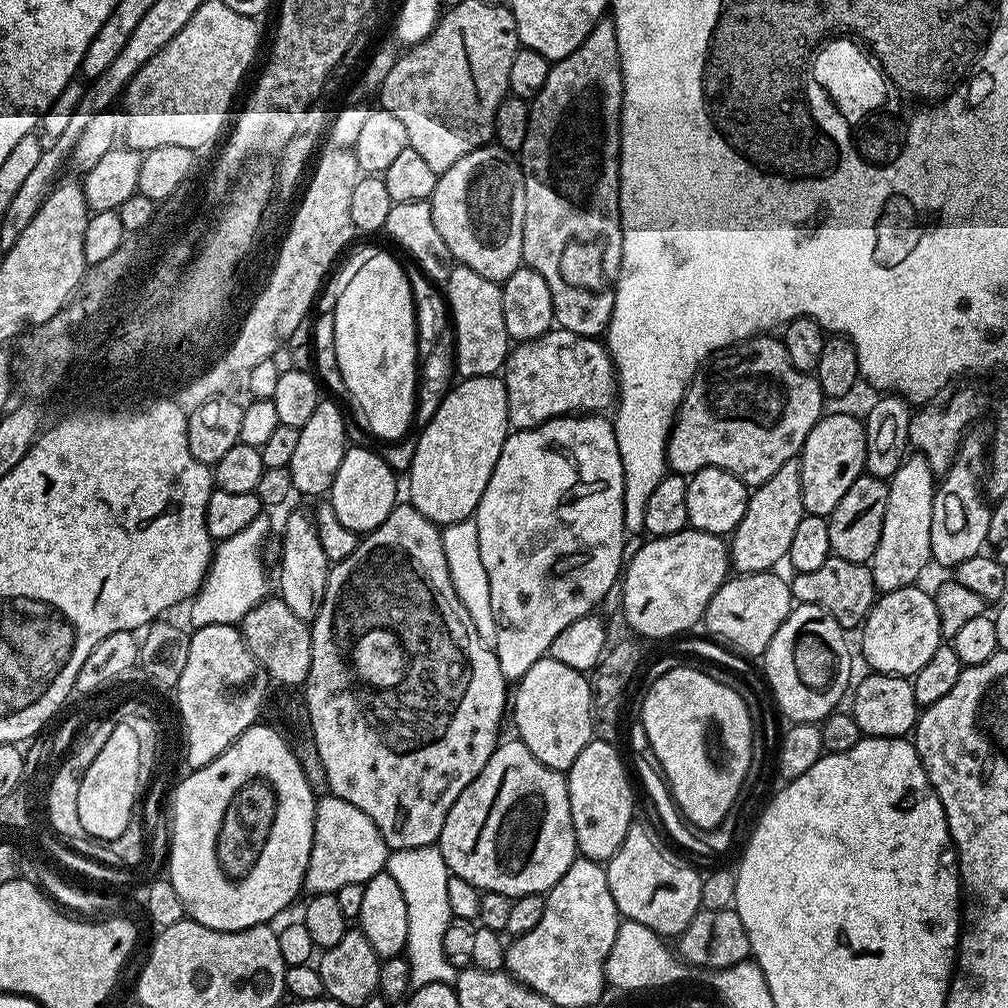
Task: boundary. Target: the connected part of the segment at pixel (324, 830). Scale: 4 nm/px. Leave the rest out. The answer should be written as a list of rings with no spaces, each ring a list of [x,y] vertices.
[[[331,794],[319,797],[314,814],[314,842],[310,846],[303,891],[321,896],[327,892],[334,894],[342,890],[342,886],[363,885],[374,878],[374,874],[385,871],[389,851],[378,826],[374,826],[358,806],[350,806],[350,802]]]

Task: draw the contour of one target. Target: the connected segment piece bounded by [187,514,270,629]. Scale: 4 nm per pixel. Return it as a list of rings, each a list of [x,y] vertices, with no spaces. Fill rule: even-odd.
[[[262,514],[257,520],[250,522],[246,530],[238,530],[234,538],[226,538],[215,545],[208,577],[187,605],[193,629],[215,624],[239,625],[245,614],[269,595],[268,576],[264,573],[264,560],[260,557],[267,536],[267,515]]]

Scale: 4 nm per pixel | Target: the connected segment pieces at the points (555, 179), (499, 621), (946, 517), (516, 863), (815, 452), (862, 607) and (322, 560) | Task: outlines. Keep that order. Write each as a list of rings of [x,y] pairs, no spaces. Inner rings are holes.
[[[601,19],[599,24],[586,34],[582,46],[571,52],[566,58],[552,64],[546,78],[546,86],[536,95],[530,104],[530,126],[526,130],[526,142],[518,153],[520,169],[524,172],[524,189],[526,190],[526,210],[522,218],[522,254],[527,267],[538,270],[550,286],[552,299],[552,319],[559,327],[570,330],[579,336],[599,337],[605,331],[614,310],[616,297],[616,279],[620,277],[620,259],[622,258],[622,226],[620,225],[620,111],[624,105],[624,75],[618,54],[616,27],[611,19]]]
[[[569,414],[566,416],[555,416],[554,419],[548,420],[545,424],[539,424],[533,428],[521,428],[519,430],[509,431],[506,442],[502,446],[502,454],[498,454],[498,466],[494,466],[494,474],[490,474],[490,482],[486,482],[486,494],[482,494],[482,502],[478,502],[476,507],[475,522],[478,530],[478,550],[482,554],[482,566],[486,566],[486,578],[490,582],[490,606],[494,610],[494,622],[496,623],[496,642],[494,651],[498,658],[498,666],[502,666],[502,674],[505,680],[509,682],[519,682],[526,674],[526,670],[530,670],[530,666],[534,666],[534,662],[538,662],[544,656],[548,655],[548,647],[550,642],[554,642],[554,638],[558,638],[558,634],[562,634],[562,630],[566,630],[566,626],[570,626],[570,622],[574,622],[578,618],[589,615],[593,611],[592,608],[608,591],[617,587],[618,581],[622,576],[622,565],[626,560],[626,552],[624,556],[624,539],[626,533],[624,531],[624,471],[622,470],[622,458],[618,454],[618,442],[616,441],[616,429],[611,419],[607,420],[604,414]]]
[[[965,435],[951,468],[939,477],[930,514],[930,550],[932,560],[948,570],[985,551],[990,530],[989,501],[982,491],[982,476],[972,468],[983,469],[986,464],[986,440],[980,436]]]
[[[511,739],[496,745],[482,774],[478,774],[478,778],[474,778],[462,794],[458,794],[458,802],[454,802],[454,806],[450,806],[450,814],[446,814],[446,826],[442,826],[438,847],[449,873],[455,879],[457,876],[470,887],[480,888],[481,893],[497,892],[515,898],[535,892],[548,893],[558,878],[570,870],[572,863],[578,859],[578,853],[565,773],[542,766],[542,762],[526,750],[520,739]]]
[[[832,412],[821,415],[820,420],[806,434],[806,442],[800,448],[800,481],[802,482],[802,506],[810,516],[828,517],[842,502],[842,494],[854,486],[859,476],[865,475],[866,434],[864,421],[848,412]]]
[[[830,555],[826,562],[822,562],[822,566],[818,566],[818,570],[796,572],[793,577],[790,580],[793,601],[796,604],[822,606],[822,610],[826,610],[826,614],[834,617],[846,630],[859,629],[878,599],[871,567],[868,564],[846,562],[846,558]]]
[[[292,512],[284,524],[284,545],[280,548],[280,599],[298,614],[298,618],[313,621],[318,618],[318,610],[322,610],[322,598],[326,594],[326,582],[330,571],[330,562],[326,558],[326,550],[322,550],[322,542],[316,533],[313,517],[304,512]]]

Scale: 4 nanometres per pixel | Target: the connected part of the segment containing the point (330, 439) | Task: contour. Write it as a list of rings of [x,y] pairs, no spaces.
[[[322,398],[318,406],[314,406],[314,414],[301,426],[298,434],[296,452],[288,463],[293,489],[304,496],[320,496],[331,493],[334,474],[338,474],[338,466],[342,466],[344,453],[350,447],[348,428],[344,425],[344,412],[332,398]]]

